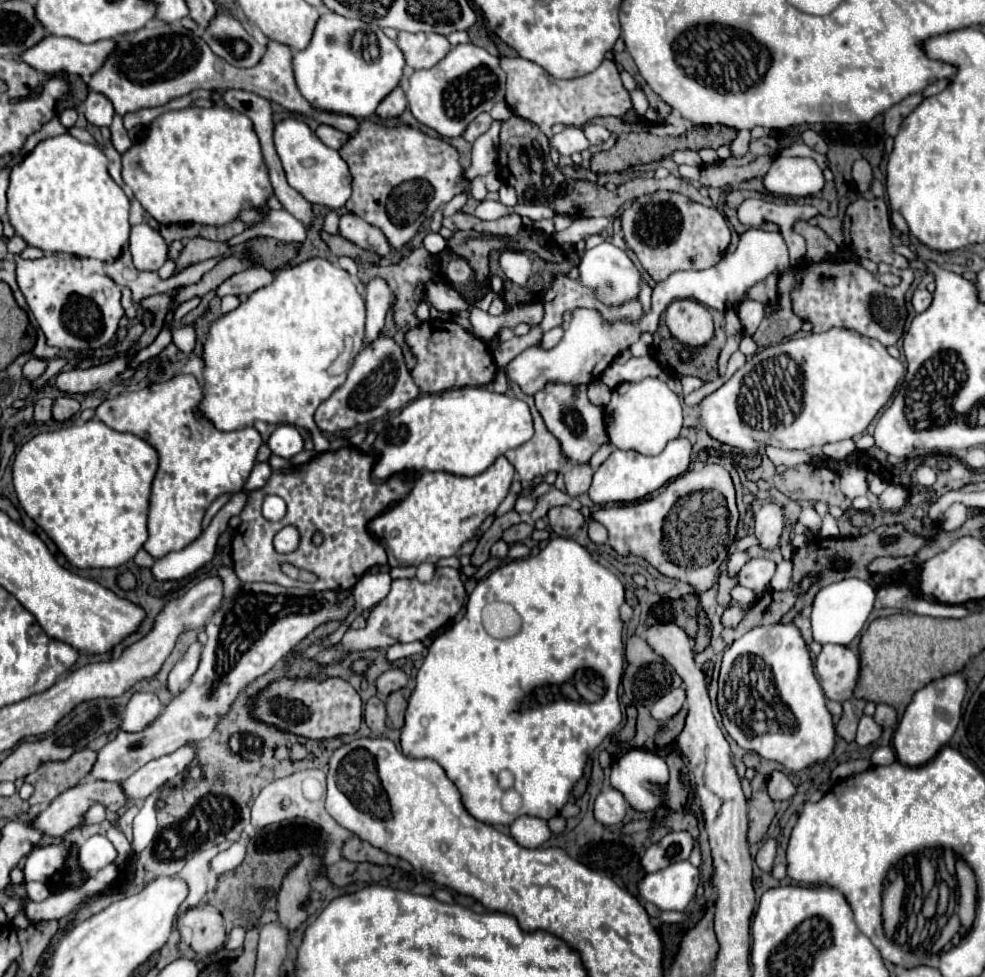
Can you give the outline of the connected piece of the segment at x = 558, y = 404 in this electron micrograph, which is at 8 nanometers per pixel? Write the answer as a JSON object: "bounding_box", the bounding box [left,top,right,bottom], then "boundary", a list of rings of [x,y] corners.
{"bounding_box":[535,385,609,463],"boundary":[[[549,385],[549,389],[543,389],[535,395],[535,407],[541,413],[547,429],[561,443],[561,453],[569,461],[589,463],[591,455],[599,451],[601,445],[609,443],[603,423],[603,409],[589,403],[585,385],[581,385],[581,389],[573,389],[571,385]]]}

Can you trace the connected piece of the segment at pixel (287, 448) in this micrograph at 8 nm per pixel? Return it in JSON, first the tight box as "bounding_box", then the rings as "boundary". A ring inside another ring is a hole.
{"bounding_box":[267,425,303,459],"boundary":[[[279,425],[271,433],[267,445],[273,451],[273,455],[279,455],[283,459],[291,459],[299,451],[303,451],[303,437],[297,431],[297,427],[293,427],[293,425]]]}

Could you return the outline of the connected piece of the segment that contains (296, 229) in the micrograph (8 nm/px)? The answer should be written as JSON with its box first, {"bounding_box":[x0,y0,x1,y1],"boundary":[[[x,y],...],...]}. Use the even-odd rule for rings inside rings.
{"bounding_box":[227,209,307,247],"boundary":[[[285,209],[269,211],[261,223],[247,229],[245,233],[232,237],[227,244],[232,247],[251,239],[251,237],[257,237],[257,235],[273,237],[273,239],[287,241],[287,243],[303,243],[305,237],[307,237],[307,229],[301,225],[301,221],[297,221]]]}

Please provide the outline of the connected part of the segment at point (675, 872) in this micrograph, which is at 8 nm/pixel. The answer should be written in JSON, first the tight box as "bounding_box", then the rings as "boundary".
{"bounding_box":[637,861,699,911],"boundary":[[[689,861],[673,863],[661,871],[647,873],[637,889],[643,901],[657,905],[661,911],[683,911],[695,897],[699,871]]]}

